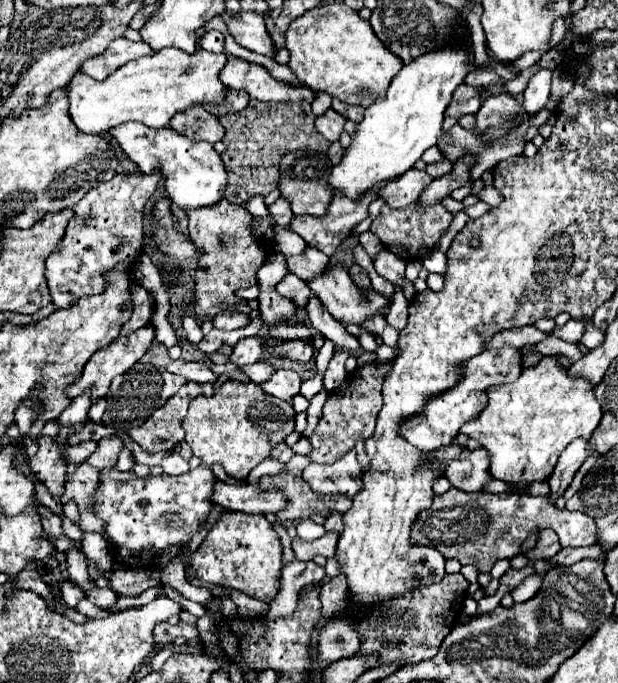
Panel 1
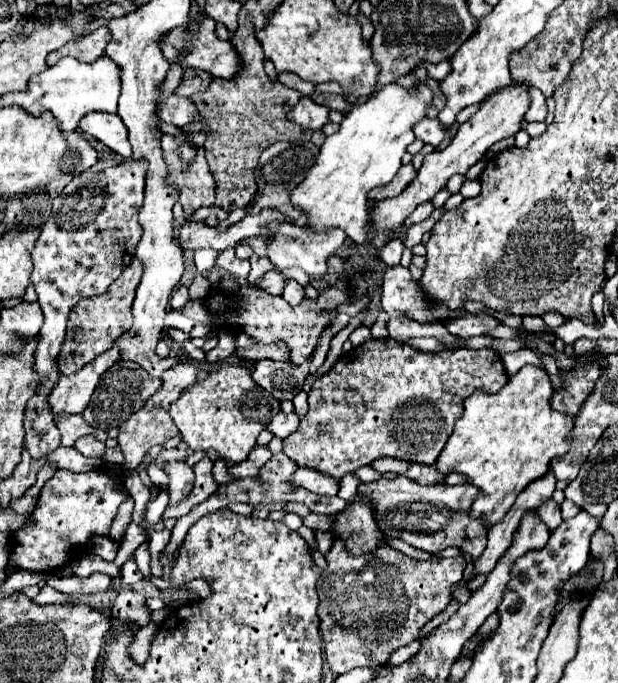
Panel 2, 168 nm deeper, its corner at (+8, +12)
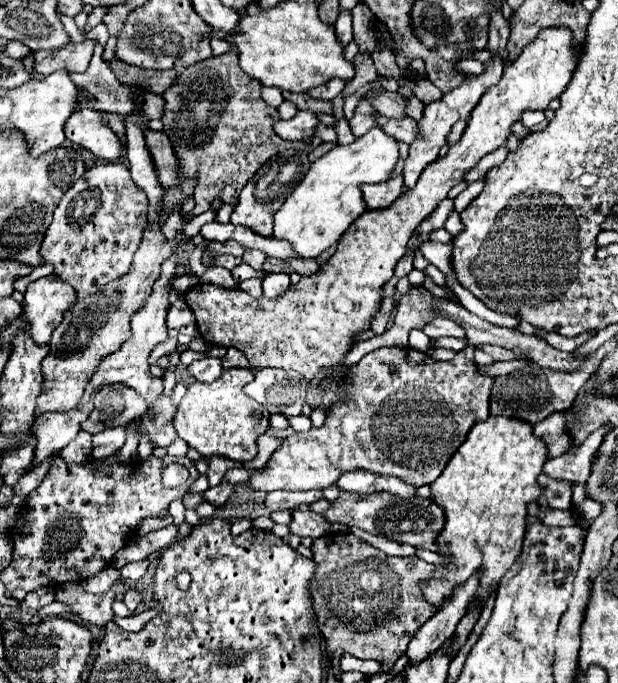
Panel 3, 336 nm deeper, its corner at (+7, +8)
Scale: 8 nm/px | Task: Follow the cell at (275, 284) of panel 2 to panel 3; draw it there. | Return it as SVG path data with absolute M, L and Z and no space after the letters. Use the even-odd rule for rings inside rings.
M251 278L251 280L245 280L245 282L239 282L239 288L255 298L259 298L263 294L261 290L261 278Z

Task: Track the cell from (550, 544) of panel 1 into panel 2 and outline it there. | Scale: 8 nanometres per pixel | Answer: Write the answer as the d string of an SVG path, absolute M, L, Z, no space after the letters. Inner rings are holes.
M546 500L546 502L536 510L536 514L540 516L540 520L544 520L544 524L548 526L550 532L552 532L556 526L560 526L560 522L562 522L560 506L558 506L554 500Z

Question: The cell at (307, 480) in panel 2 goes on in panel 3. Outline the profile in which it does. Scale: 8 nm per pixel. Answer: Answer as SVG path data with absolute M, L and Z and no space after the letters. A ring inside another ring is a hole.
M275 490L269 492L265 498L265 506L269 512L287 510L293 512L301 504L313 504L323 496L321 490L307 490L307 492L287 492L287 490Z

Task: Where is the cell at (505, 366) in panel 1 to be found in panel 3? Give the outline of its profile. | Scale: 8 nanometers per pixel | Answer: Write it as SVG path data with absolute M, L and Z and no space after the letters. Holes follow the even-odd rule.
M379 348L369 352L355 364L349 372L347 390L353 392L353 400L347 404L337 404L325 418L321 428L311 428L309 432L295 432L285 438L281 446L273 452L267 468L253 472L247 480L251 490L273 492L273 490L323 490L337 482L343 472L367 470L379 476L395 476L405 480L405 484L425 486L433 484L451 460L453 452L465 442L469 428L477 420L489 418L489 394L493 378L477 374L473 362L459 358L449 362L437 362L425 352L413 348Z

